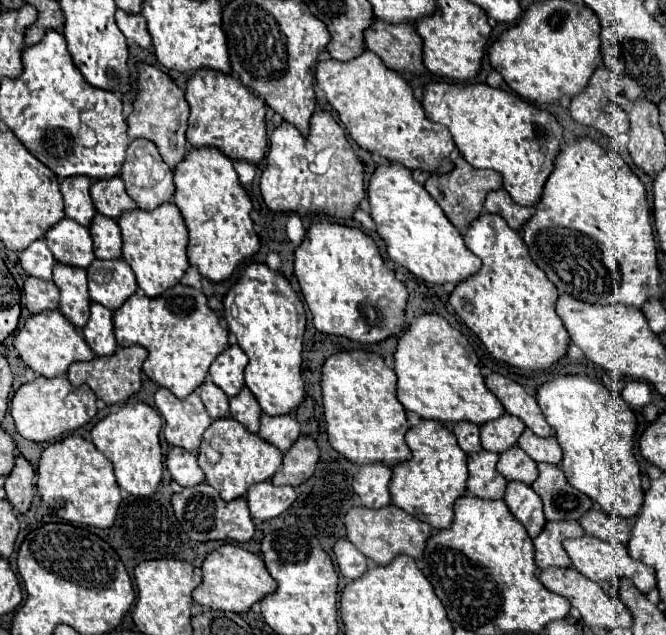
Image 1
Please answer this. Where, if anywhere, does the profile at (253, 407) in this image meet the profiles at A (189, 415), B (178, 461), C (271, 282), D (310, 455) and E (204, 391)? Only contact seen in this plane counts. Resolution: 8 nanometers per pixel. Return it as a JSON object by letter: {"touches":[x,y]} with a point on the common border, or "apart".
{"A":"apart","B":"apart","C":{"touches":[254,398]},"D":"apart","E":{"touches":[229,407]}}

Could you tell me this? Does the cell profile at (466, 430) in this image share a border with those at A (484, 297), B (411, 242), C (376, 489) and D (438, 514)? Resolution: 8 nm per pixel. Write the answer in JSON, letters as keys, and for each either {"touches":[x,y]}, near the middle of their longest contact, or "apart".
{"A":"apart","B":"apart","C":"apart","D":{"touches":[457,442]}}

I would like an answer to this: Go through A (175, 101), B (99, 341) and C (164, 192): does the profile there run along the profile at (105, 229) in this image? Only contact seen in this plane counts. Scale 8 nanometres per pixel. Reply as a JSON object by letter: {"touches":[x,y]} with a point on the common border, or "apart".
{"A":"apart","B":"apart","C":"apart"}

